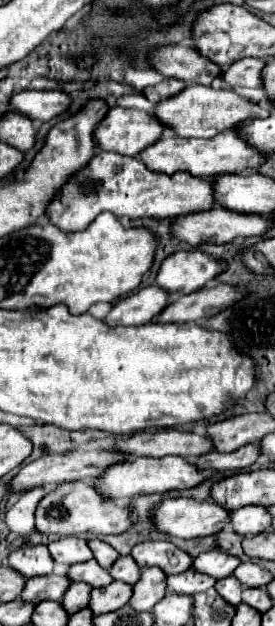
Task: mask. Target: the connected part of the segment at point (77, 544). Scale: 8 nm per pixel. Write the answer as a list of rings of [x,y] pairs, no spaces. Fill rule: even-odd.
[[[62,537],[54,543],[50,543],[48,549],[50,549],[52,559],[56,563],[62,563],[62,565],[82,563],[82,561],[88,561],[92,557],[88,543],[84,539],[78,539],[78,537]]]

